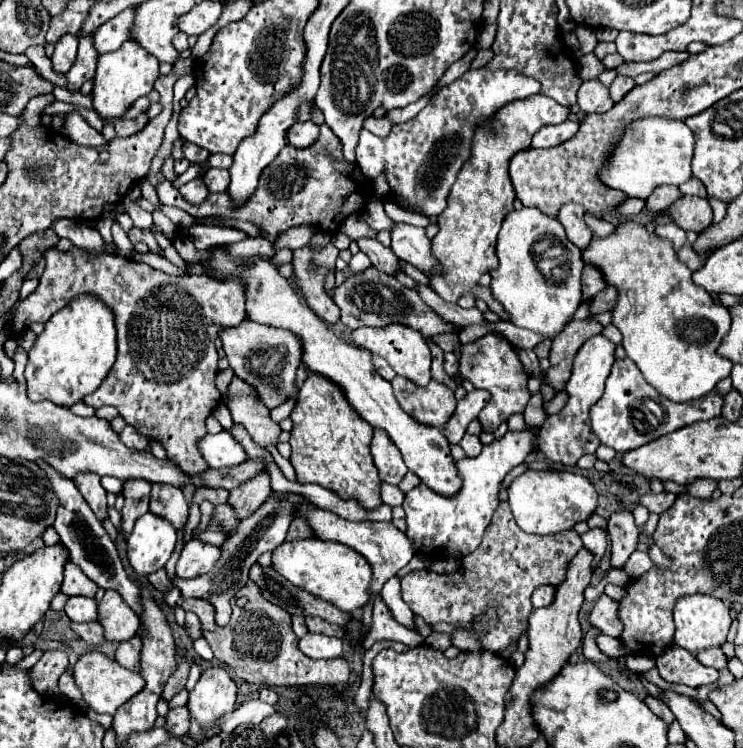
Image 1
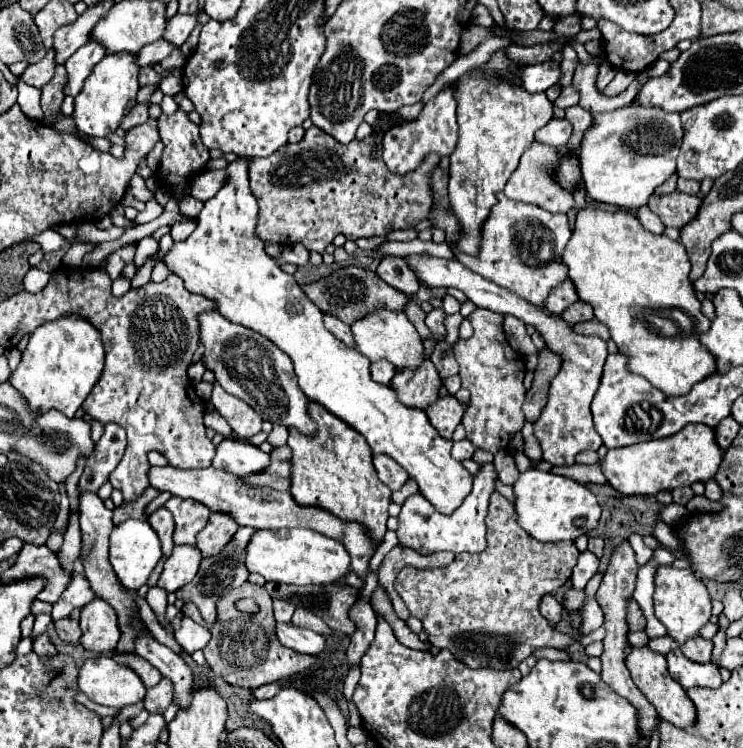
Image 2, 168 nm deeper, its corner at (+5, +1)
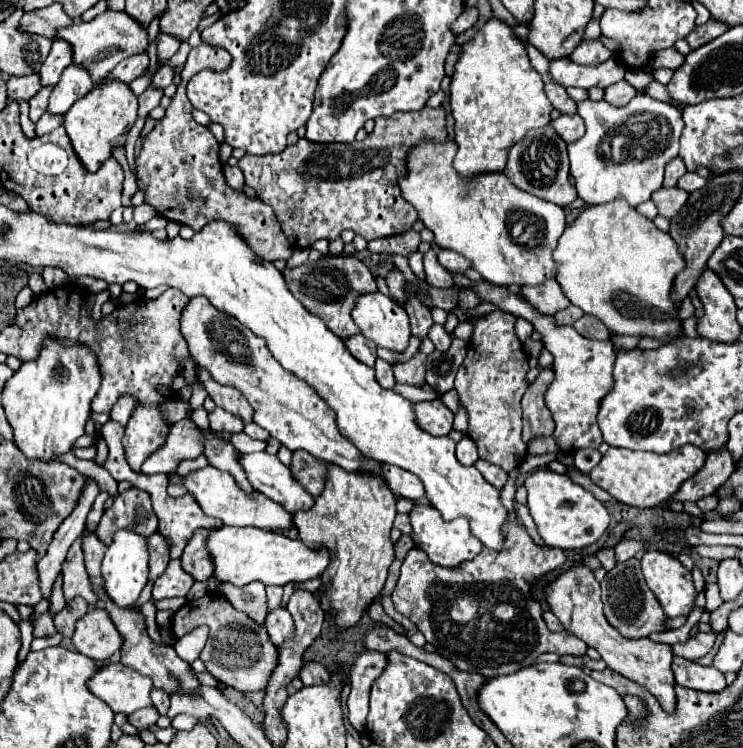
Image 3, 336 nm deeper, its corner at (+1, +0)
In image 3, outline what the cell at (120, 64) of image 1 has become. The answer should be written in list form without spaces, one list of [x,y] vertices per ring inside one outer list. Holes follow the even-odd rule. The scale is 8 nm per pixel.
[[[106,82],[104,86],[92,88],[82,100],[78,100],[66,114],[64,114],[64,128],[70,136],[72,148],[88,172],[98,172],[104,160],[108,160],[114,148],[124,146],[126,132],[132,128],[136,120],[138,100],[130,92],[128,84],[124,82]]]

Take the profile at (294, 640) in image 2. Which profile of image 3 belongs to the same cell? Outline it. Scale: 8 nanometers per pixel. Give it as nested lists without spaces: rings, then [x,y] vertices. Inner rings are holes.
[[[278,608],[278,610],[268,612],[266,630],[268,630],[268,636],[274,642],[274,646],[282,646],[282,642],[294,632],[294,624],[292,624],[292,618],[290,618],[288,610]]]

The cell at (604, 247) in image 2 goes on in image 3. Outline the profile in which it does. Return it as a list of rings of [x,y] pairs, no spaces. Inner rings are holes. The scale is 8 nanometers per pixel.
[[[624,198],[584,208],[578,218],[566,226],[562,238],[558,238],[554,262],[558,266],[556,280],[568,300],[584,310],[584,314],[600,318],[612,332],[642,338],[654,336],[660,340],[664,340],[664,336],[672,336],[672,340],[682,336],[680,322],[676,320],[678,308],[674,308],[670,300],[670,286],[676,274],[684,268],[684,260],[668,232],[658,230],[650,218],[638,214],[638,210],[632,208]]]

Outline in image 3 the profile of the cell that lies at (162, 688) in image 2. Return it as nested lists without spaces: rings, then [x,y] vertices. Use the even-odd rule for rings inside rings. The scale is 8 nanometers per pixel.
[[[152,706],[152,708],[138,710],[136,714],[130,714],[130,716],[128,716],[128,722],[130,722],[134,728],[138,728],[138,730],[146,730],[148,726],[156,724],[156,720],[158,720],[158,712],[156,712],[154,706]]]

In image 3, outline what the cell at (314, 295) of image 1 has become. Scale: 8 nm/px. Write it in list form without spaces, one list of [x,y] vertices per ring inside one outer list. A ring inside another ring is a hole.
[[[352,336],[346,340],[346,348],[350,350],[350,354],[354,354],[354,358],[358,358],[362,364],[374,368],[374,362],[376,362],[376,346],[374,342],[370,342],[368,338],[364,336]]]

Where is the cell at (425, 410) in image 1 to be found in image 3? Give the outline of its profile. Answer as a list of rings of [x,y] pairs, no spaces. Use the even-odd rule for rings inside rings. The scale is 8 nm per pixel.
[[[418,350],[410,360],[392,364],[392,370],[394,370],[396,382],[422,386],[424,384],[424,370],[426,370],[426,354],[422,354]]]

